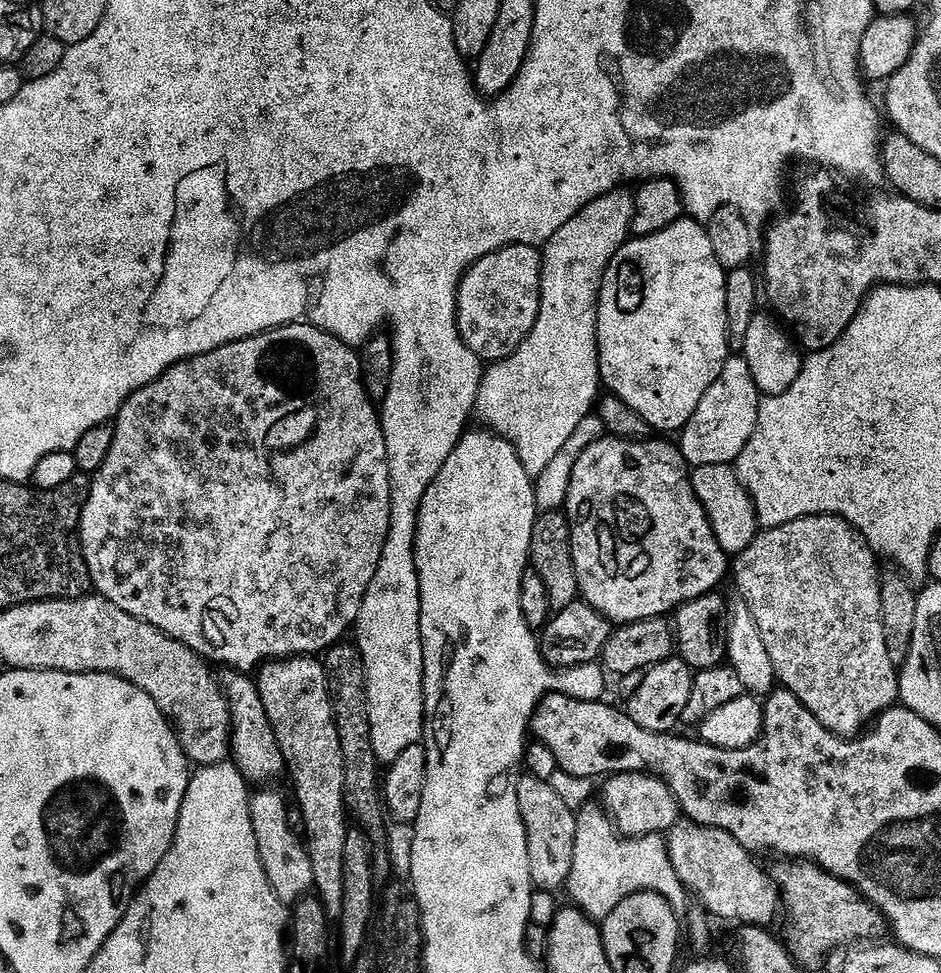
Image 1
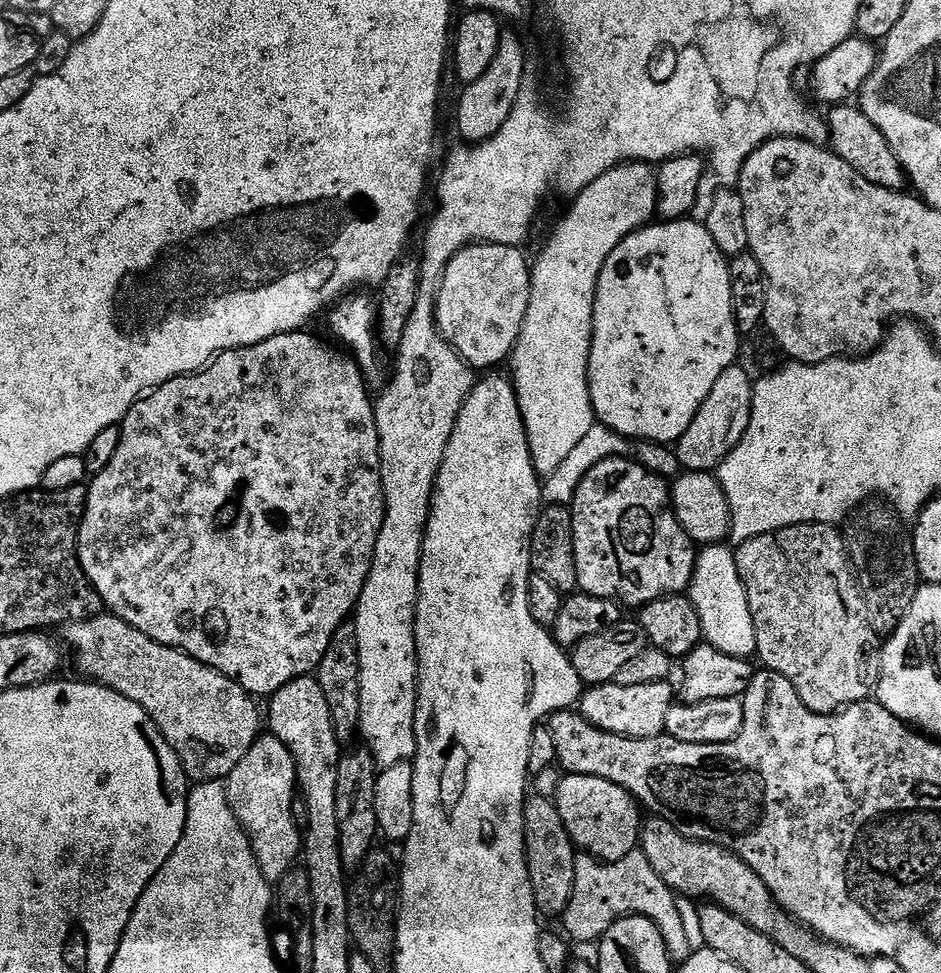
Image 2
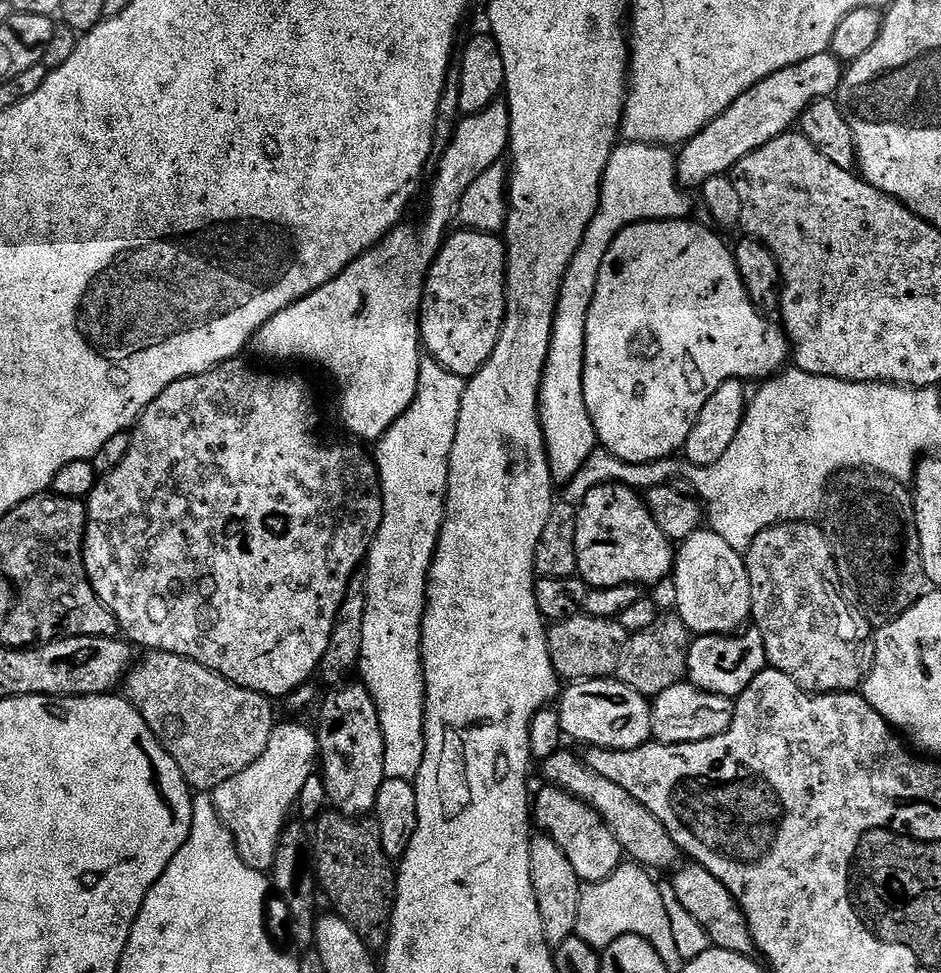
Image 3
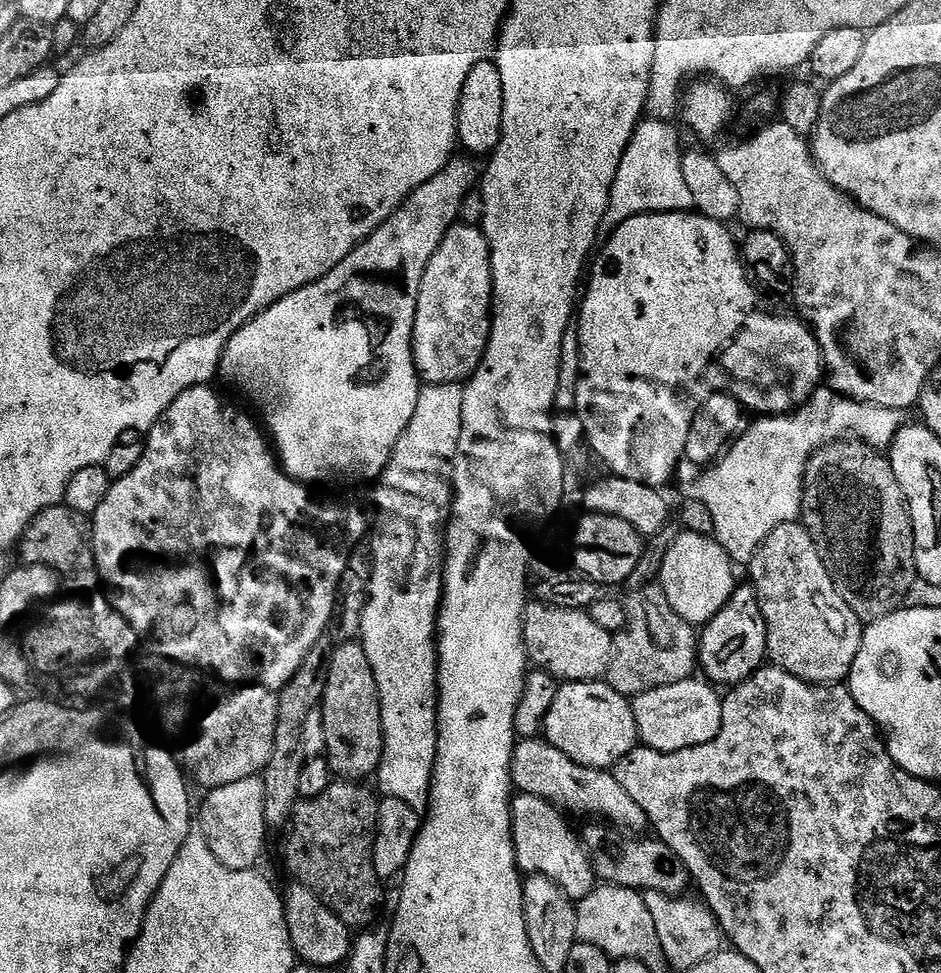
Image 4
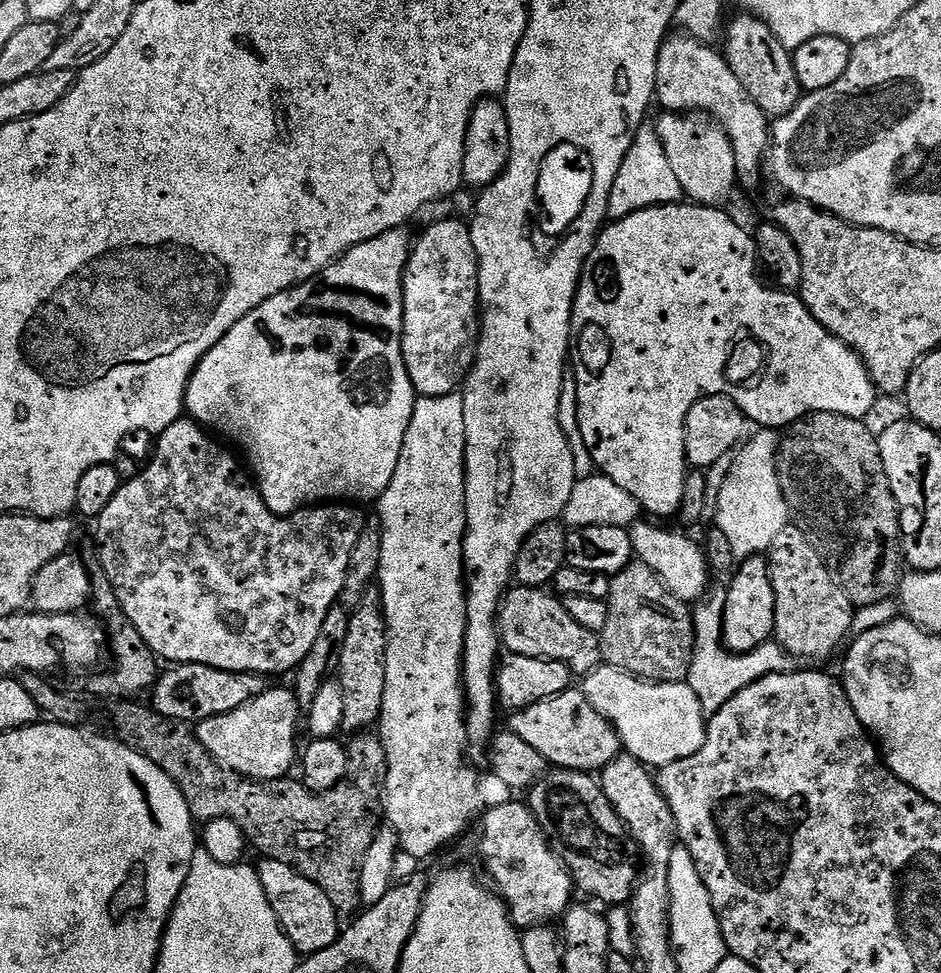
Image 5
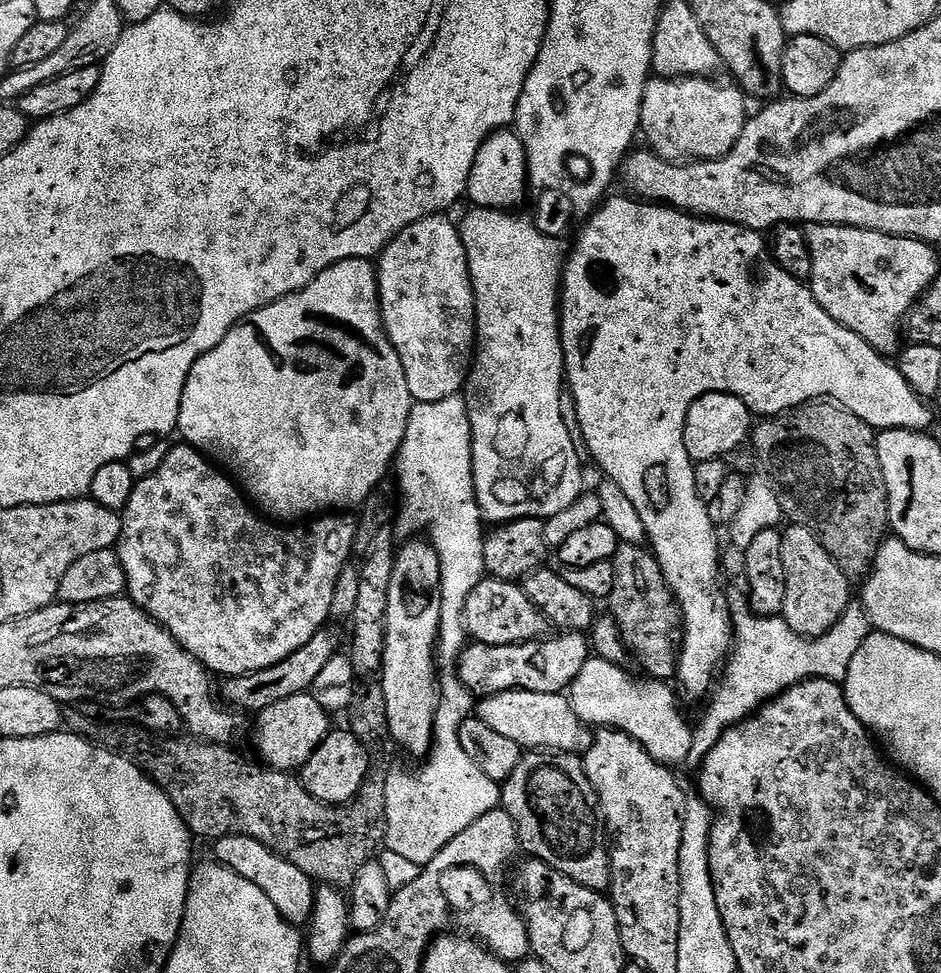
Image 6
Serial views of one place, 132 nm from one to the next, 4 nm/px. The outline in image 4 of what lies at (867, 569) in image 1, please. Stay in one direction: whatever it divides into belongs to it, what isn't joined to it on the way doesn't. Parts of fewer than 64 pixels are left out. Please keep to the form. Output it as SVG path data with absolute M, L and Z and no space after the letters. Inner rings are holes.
M803 523L780 524L778 530L774 530L754 554L750 571L751 586L758 594L762 618L766 618L767 659L775 667L794 674L794 678L802 678L808 684L840 684L847 681L854 658L858 658L858 650L862 646L865 625L858 614L846 606L846 598L842 598L836 583L832 581L828 563L822 554L818 554L818 546Z

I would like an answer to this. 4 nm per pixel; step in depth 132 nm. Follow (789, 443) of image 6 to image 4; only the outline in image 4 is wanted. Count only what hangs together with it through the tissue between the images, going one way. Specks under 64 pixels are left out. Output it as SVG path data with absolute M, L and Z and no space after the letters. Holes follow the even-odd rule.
M841 438L835 440L833 444L827 444L818 448L815 454L808 459L806 474L804 475L802 523L810 534L810 538L818 546L818 554L822 554L822 558L828 563L832 581L836 583L836 589L842 594L842 598L846 598L846 606L850 606L850 610L854 610L854 614L858 614L861 622L865 625L873 624L876 620L886 618L903 605L906 598L906 590L910 590L910 586L918 578L916 575L916 559L914 558L914 526L908 513L908 503L902 494L902 486L894 474L892 461L881 449L871 448L864 441L855 438Z

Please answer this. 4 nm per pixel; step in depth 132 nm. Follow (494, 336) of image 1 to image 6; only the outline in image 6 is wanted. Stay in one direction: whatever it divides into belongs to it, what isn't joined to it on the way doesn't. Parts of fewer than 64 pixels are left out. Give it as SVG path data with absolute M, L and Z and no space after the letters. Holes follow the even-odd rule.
M444 214L427 216L406 226L384 247L375 265L380 317L394 350L398 350L402 370L406 370L406 386L410 386L417 404L442 402L442 398L461 395L472 372L476 350L476 299L466 262L466 246L462 246L459 227L448 218Z

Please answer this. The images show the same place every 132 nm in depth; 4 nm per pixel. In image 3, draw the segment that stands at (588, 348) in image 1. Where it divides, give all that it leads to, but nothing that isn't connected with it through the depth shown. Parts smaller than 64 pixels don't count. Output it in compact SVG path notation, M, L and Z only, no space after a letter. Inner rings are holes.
M632 141L617 145L611 154L610 162L607 163L606 174L603 175L598 210L582 238L582 246L578 246L578 254L574 254L562 278L554 328L550 338L550 354L546 358L540 383L540 425L553 485L568 484L570 478L578 474L586 458L598 448L594 422L586 410L584 397L584 343L586 342L586 314L590 314L590 302L594 302L594 290L598 290L598 270L602 270L602 258L606 258L606 250L610 250L614 238L618 238L618 234L624 228L643 224L645 220L686 220L693 215L694 203L692 204L691 198L688 197L691 195L680 185L676 176L675 157L675 153L663 145L640 144Z

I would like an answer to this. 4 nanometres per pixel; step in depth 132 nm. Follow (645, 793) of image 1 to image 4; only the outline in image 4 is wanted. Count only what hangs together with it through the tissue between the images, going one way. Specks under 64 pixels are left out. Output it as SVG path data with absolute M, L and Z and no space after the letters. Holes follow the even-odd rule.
M520 794L512 802L512 837L521 873L549 876L573 902L579 902L598 887L598 875L581 833L575 832L568 825L567 818L569 819L549 800Z

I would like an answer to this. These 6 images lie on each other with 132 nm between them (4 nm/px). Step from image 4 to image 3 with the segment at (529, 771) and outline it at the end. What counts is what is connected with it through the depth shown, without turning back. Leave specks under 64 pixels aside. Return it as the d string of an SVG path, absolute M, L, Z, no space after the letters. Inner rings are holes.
M567 750L554 753L549 760L543 761L542 768L544 768L542 776L551 787L570 793L583 804L591 806L600 815L610 834L618 838L629 861L649 870L673 867L671 864L675 862L676 856L678 857L676 843L670 838L670 834L666 834L666 826L662 826L662 822L658 822L658 818L654 818L654 814L650 814L650 810L646 810L646 806L642 806L642 802L638 802L634 794L622 790L618 782L610 782L610 778L602 778L602 774L590 770L588 764L585 764L579 755L575 756Z

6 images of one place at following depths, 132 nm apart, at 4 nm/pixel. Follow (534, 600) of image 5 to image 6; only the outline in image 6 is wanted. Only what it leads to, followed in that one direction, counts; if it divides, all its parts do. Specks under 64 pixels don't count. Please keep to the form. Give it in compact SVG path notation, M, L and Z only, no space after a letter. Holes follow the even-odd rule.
M485 578L470 590L464 610L464 629L475 643L486 646L525 644L547 637L550 632L548 619L526 598L523 587L511 580Z

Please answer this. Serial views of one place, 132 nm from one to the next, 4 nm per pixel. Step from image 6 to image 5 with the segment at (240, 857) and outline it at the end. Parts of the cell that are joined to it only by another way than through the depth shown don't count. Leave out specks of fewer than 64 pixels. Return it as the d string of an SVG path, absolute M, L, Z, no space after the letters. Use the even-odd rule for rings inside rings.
M261 859L258 864L262 890L266 890L266 898L278 918L284 933L296 947L301 957L318 954L318 950L326 950L326 946L334 946L342 931L341 913L337 912L334 902L326 898L326 890L322 890L310 878L298 874L286 862Z

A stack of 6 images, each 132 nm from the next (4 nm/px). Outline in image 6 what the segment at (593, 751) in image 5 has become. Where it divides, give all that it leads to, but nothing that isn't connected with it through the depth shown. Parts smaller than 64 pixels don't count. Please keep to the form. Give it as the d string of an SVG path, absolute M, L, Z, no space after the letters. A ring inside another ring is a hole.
M510 690L483 697L475 705L475 715L490 730L518 742L521 750L551 750L580 754L590 743L589 725L574 714L571 699L564 694L538 694L530 690Z

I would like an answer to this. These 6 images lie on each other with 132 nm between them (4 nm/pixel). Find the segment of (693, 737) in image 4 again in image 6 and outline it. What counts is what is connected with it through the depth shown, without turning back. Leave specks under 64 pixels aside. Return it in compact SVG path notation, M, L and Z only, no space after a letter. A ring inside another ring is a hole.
M588 659L570 689L574 714L578 714L583 724L597 729L616 728L619 732L625 732L660 764L683 765L692 749L694 728L691 723L688 725L687 718L680 713L681 701L677 693L672 693L667 683L656 679L635 680L626 669L609 660Z

